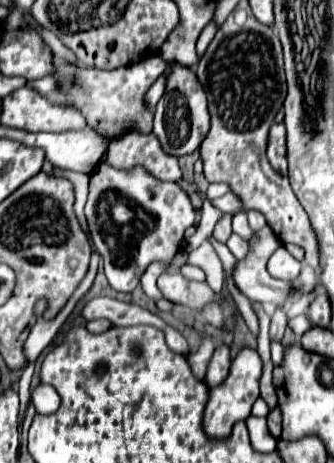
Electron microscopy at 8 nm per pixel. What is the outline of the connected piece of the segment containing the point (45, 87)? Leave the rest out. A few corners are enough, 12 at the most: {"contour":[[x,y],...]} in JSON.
{"contour":[[51,75],[26,86],[43,95],[58,89],[57,82]]}

